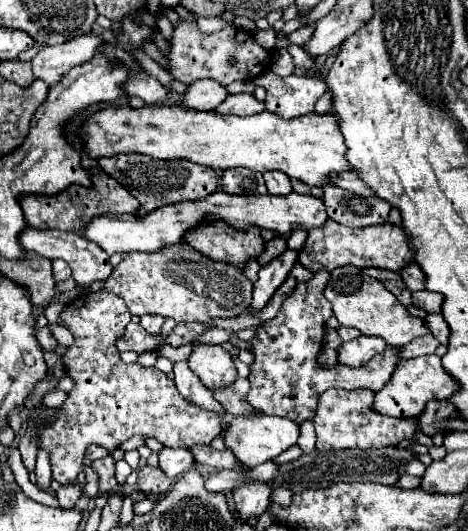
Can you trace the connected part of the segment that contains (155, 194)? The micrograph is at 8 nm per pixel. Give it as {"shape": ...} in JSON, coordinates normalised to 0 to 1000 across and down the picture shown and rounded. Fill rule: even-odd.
{"shape":[[[261,288],[248,296],[214,296],[209,311],[222,326],[256,341],[295,379],[295,405],[316,405],[338,390],[397,379],[397,375],[432,375],[466,356],[466,326],[440,311],[423,311],[397,299],[329,299],[299,288]]]}

